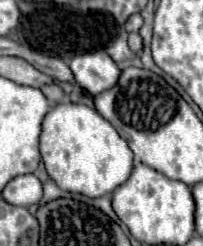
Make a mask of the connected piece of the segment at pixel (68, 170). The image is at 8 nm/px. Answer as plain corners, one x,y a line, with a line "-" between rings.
60,102
44,118
40,154
50,178
58,184
58,188
90,198
112,194
118,186
122,186
132,172
134,158
126,140
114,130
114,126
94,108
80,102

